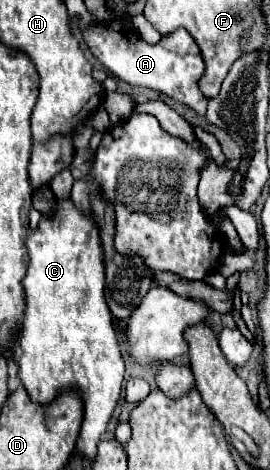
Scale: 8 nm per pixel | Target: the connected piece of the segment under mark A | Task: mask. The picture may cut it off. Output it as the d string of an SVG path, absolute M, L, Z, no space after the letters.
M113 20L89 26L83 32L83 40L89 44L91 52L97 56L97 60L105 66L109 74L117 76L119 80L131 86L145 86L157 90L181 104L191 106L195 112L205 114L209 100L199 90L199 80L205 72L205 62L197 42L185 28L163 36L157 44L147 44L141 42L131 22L121 20L119 24L119 20Z

